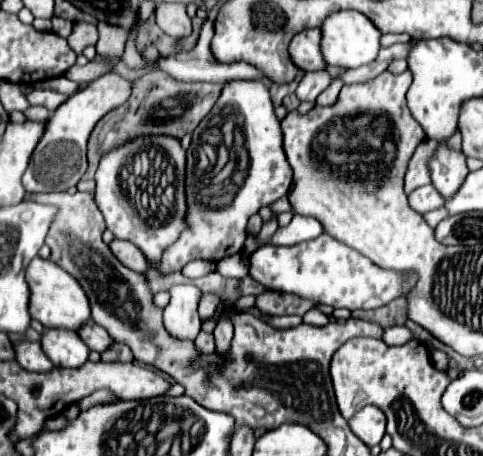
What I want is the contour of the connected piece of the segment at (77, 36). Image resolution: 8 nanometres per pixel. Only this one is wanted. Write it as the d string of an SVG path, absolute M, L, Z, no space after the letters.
M75 22L75 24L73 24L73 32L69 34L67 40L69 40L69 46L71 46L77 54L81 54L81 50L83 50L85 46L89 46L89 44L95 44L97 38L99 38L99 34L97 34L97 26L95 26L95 24Z

